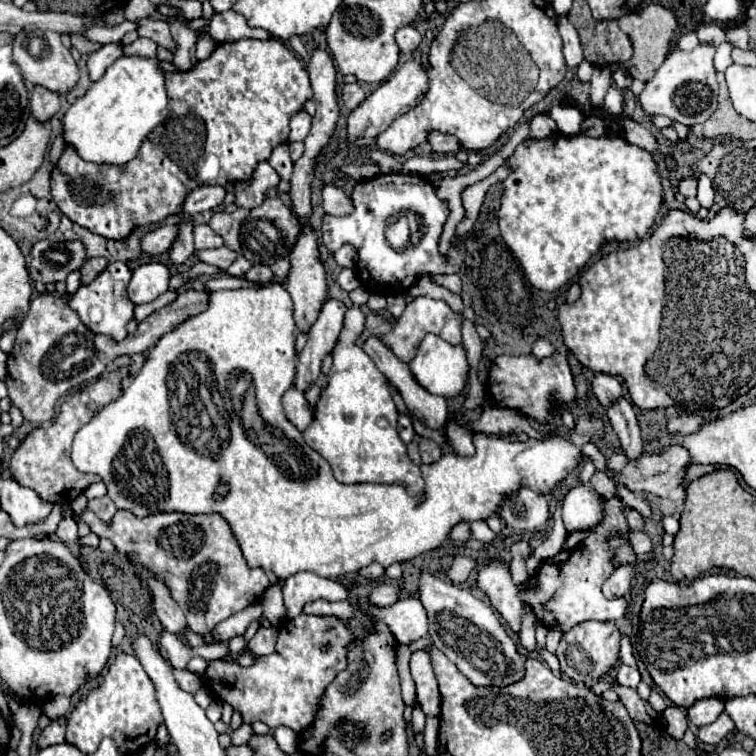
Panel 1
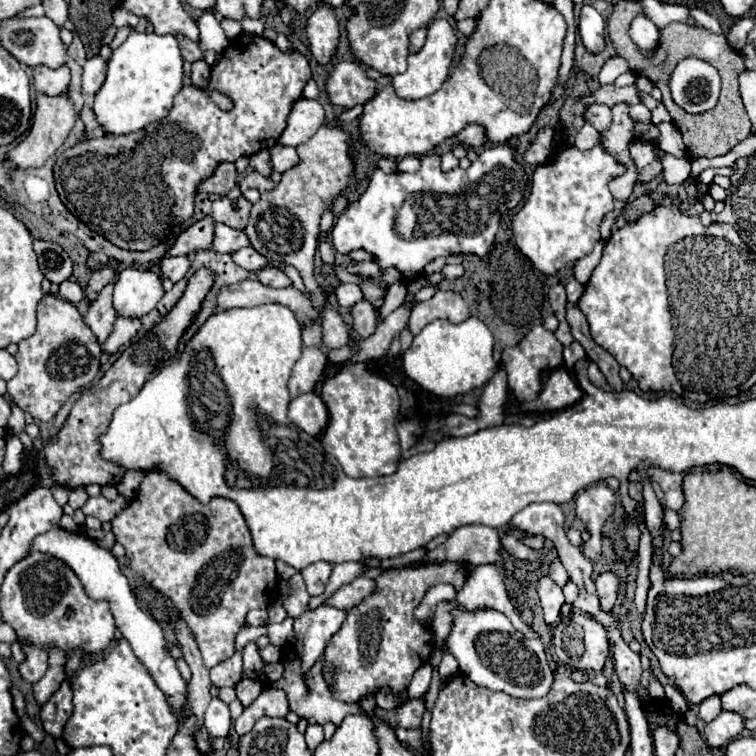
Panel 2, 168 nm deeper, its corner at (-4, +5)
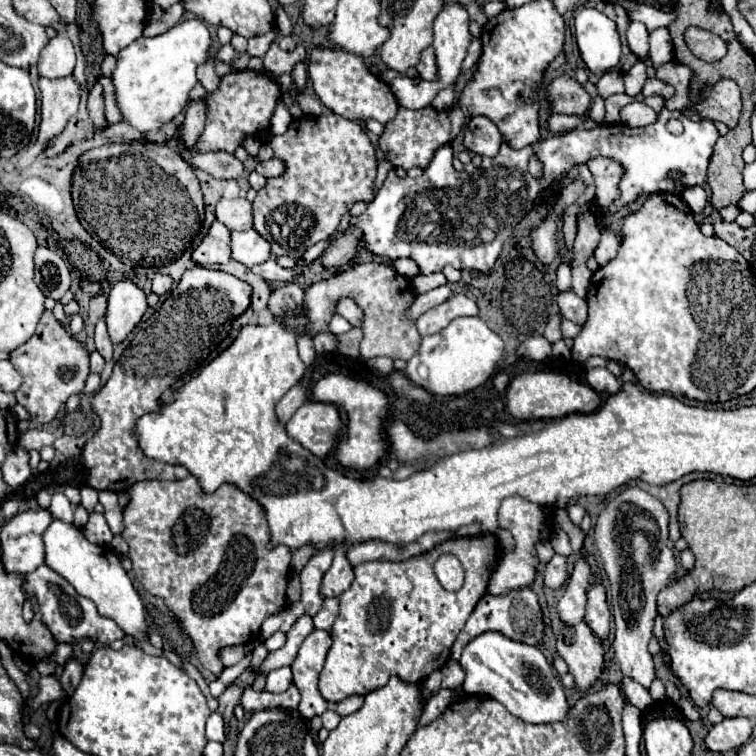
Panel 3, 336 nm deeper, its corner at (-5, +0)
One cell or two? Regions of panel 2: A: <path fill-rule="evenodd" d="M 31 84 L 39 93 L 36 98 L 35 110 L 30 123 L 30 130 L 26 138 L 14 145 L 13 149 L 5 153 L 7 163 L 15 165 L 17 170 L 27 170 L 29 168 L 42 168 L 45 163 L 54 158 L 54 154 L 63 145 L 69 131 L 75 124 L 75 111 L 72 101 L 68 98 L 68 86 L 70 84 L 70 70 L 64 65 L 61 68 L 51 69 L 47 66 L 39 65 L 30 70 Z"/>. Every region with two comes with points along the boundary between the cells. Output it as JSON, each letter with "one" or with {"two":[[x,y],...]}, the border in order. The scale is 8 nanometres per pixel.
{"A":{"two":[[39,94],[52,96],[62,93],[66,94]]}}

